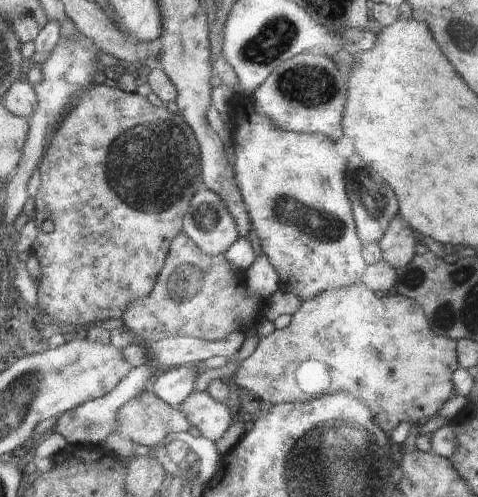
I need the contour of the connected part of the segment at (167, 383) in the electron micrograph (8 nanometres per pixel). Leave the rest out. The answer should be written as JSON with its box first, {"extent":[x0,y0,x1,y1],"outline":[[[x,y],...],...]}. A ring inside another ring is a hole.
{"extent":[152,365,200,407],"outline":[[[200,365],[183,366],[166,372],[164,376],[160,376],[153,384],[152,390],[163,401],[168,402],[175,407],[180,407],[190,396],[194,394],[194,386],[196,386],[196,377],[200,374]]]}

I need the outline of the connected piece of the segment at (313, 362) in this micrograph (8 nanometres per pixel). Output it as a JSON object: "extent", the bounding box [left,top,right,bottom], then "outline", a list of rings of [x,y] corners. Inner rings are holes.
{"extent":[234,284,459,432],"outline":[[[362,284],[352,285],[350,290],[338,290],[332,294],[324,294],[320,298],[304,300],[298,312],[291,316],[291,322],[285,329],[276,329],[265,338],[260,338],[256,348],[250,356],[242,360],[238,370],[236,370],[234,388],[244,388],[259,401],[268,404],[280,404],[280,402],[307,402],[316,400],[322,395],[348,394],[348,396],[358,396],[360,400],[365,400],[370,405],[372,412],[376,412],[376,420],[384,427],[384,432],[391,432],[401,423],[415,424],[422,418],[434,416],[444,406],[444,403],[455,395],[454,374],[459,368],[458,361],[458,341],[451,337],[440,336],[431,327],[427,320],[423,307],[415,300],[396,293],[395,295],[381,294],[376,296],[374,291],[366,289]]]}

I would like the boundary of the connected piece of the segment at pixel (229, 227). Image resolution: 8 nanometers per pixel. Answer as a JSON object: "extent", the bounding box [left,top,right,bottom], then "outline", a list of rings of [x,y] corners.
{"extent":[184,187,239,256],"outline":[[[206,187],[192,200],[184,222],[184,232],[210,256],[222,256],[239,237],[238,221],[219,192]]]}

